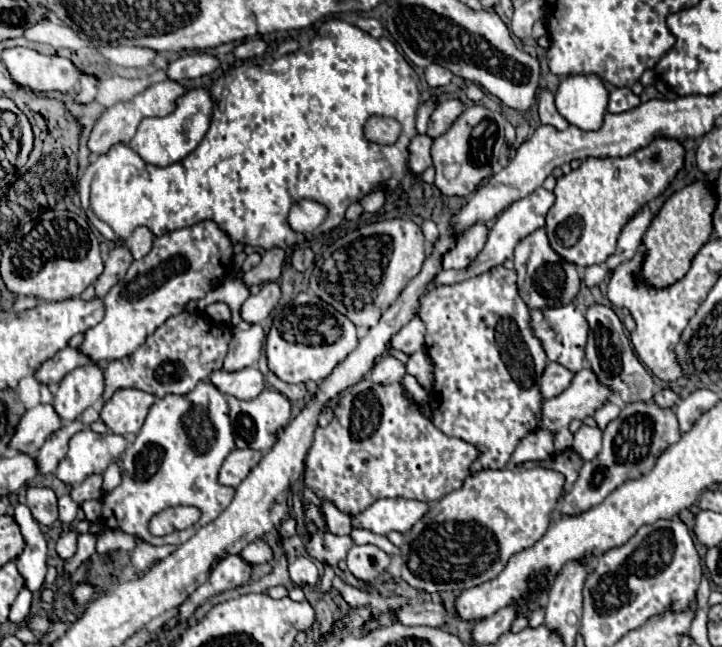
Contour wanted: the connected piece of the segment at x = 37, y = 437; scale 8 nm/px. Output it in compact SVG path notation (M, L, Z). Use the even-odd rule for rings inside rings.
M39 404L21 416L9 448L33 456L33 452L37 452L37 448L41 448L47 436L51 436L57 428L61 428L61 418L53 410L53 406Z

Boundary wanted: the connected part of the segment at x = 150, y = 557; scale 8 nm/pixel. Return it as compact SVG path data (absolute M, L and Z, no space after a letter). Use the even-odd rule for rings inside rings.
M139 540L139 546L131 552L131 562L135 566L137 578L141 578L155 562L167 558L175 550L177 550L177 546L171 546L171 544L167 544L165 548L157 548L157 546L151 546L151 544Z

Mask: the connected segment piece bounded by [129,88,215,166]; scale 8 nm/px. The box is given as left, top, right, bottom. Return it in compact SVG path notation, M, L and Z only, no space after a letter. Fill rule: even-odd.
M191 88L189 92L185 92L179 100L177 100L177 108L165 116L165 118L145 118L139 128L137 134L131 140L131 148L147 162L147 164L155 164L155 166L169 166L175 164L177 160L183 160L189 152L193 152L201 140L205 138L209 124L211 124L211 116L213 116L213 96L209 92L209 88Z

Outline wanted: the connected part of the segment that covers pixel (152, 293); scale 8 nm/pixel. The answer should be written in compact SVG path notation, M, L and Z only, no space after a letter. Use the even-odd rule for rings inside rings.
M205 220L195 226L181 228L181 230L155 238L153 250L145 258L135 260L127 272L127 278L123 278L119 284L115 284L107 292L107 296L103 298L105 318L97 326L93 326L85 332L85 340L79 346L79 352L85 354L87 358L91 358L91 362L97 366L101 366L101 362L115 362L115 360L121 360L121 358L133 354L147 340L149 334L153 334L161 324L165 324L165 320L169 316L183 312L187 302L203 298L207 294L207 290L211 290L211 286L215 288L219 282L223 282L223 278L227 276L225 264L229 264L229 268L231 268L231 258L233 258L233 246L231 246L227 234L219 232L219 226L211 220Z

